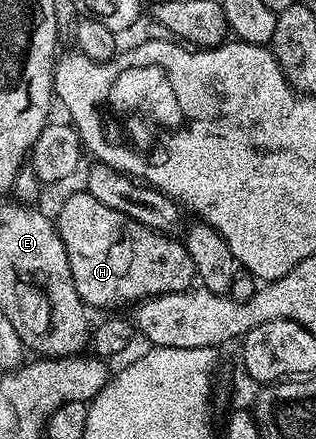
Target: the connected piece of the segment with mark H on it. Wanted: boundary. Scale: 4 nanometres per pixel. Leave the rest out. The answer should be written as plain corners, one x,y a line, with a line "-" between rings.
82,190
64,202
59,220
57,216
59,237
67,247
72,282
84,304
91,308
119,310
122,304
135,306
153,296
188,291
197,273
186,243
182,239
170,240
130,220
117,209

